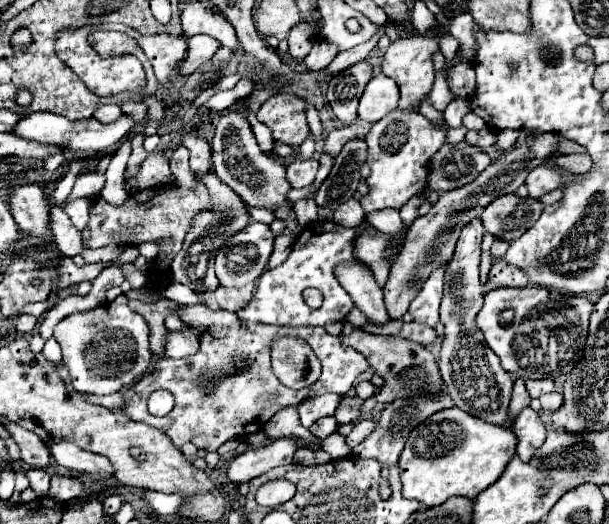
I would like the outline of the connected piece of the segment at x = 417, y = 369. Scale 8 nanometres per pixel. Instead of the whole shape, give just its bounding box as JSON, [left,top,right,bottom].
[340,328,442,404]

